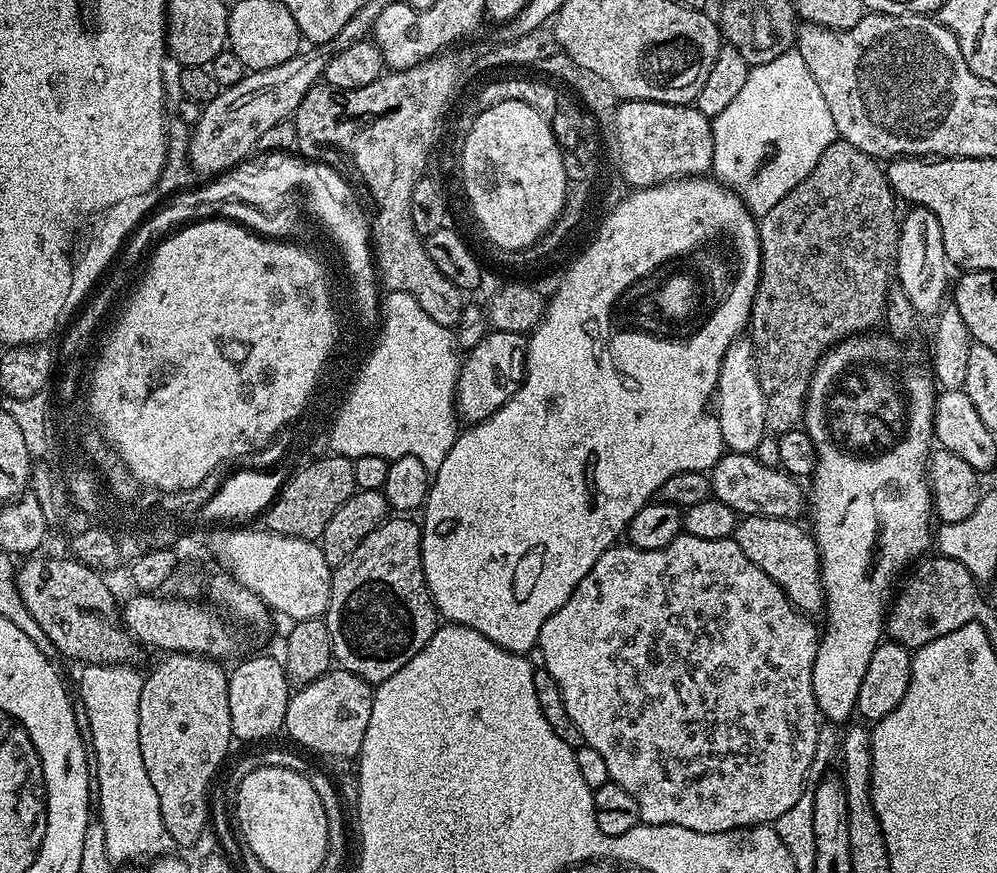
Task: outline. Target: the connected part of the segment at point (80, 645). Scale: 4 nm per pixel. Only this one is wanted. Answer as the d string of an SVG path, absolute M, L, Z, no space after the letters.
M28 558L28 559L25 559L25 560L28 560L28 561L26 561L24 565L20 564L19 567L17 567L17 569L16 569L16 573L20 575L20 580L16 584L18 586L18 594L22 594L22 602L26 602L26 610L30 610L30 615L32 615L32 617L34 617L34 622L38 622L38 626L42 626L42 630L46 630L46 638L50 638L50 642L55 646L57 653L59 653L59 655L61 657L64 655L64 656L69 656L69 658L72 659L72 660L81 660L79 663L81 665L84 665L84 666L87 666L89 664L122 664L122 663L131 661L131 659L130 659L131 656L135 654L136 648L138 649L137 641L133 640L132 635L130 633L128 633L128 629L124 627L124 625L122 623L122 612L121 612L121 609L118 607L118 600L117 600L117 604L116 604L115 594L112 593L110 589L108 589L107 582L104 581L103 578L102 578L104 576L101 575L101 573L99 571L97 571L97 569L92 568L90 565L83 564L76 559L71 559L71 558L67 558L67 559Z

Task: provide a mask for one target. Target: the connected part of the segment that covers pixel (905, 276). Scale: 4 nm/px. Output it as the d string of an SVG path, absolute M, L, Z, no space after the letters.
M912 206L907 209L908 213L903 213L900 222L900 237L898 238L898 246L896 247L896 263L894 265L894 278L900 284L901 290L906 292L907 298L910 300L910 306L921 317L935 317L936 313L944 307L946 297L944 294L949 293L950 280L948 284L948 268L950 269L950 261L946 254L946 246L942 242L942 226L938 226L938 218L929 208L921 208Z

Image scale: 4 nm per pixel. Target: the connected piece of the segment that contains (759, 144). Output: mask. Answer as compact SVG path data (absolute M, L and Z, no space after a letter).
M795 50L778 54L774 62L757 64L749 67L748 77L738 98L733 98L730 106L722 110L722 114L711 117L713 130L713 162L711 175L719 183L732 192L737 192L753 217L759 218L770 214L814 166L818 166L818 158L838 137L834 126L834 117L830 114L830 106L826 106L826 98L822 98L822 90L818 90L818 82L814 82L814 74L810 74L810 66L806 66L802 54Z

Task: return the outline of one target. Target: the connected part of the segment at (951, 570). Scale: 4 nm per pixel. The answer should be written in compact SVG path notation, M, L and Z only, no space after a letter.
M941 554L935 555L936 558L927 557L905 584L904 588L895 595L891 606L886 614L885 631L887 637L893 642L902 645L909 650L915 650L934 641L945 634L953 633L967 621L966 616L970 606L968 596L974 596L978 592L978 582L969 572L964 564L958 559Z

